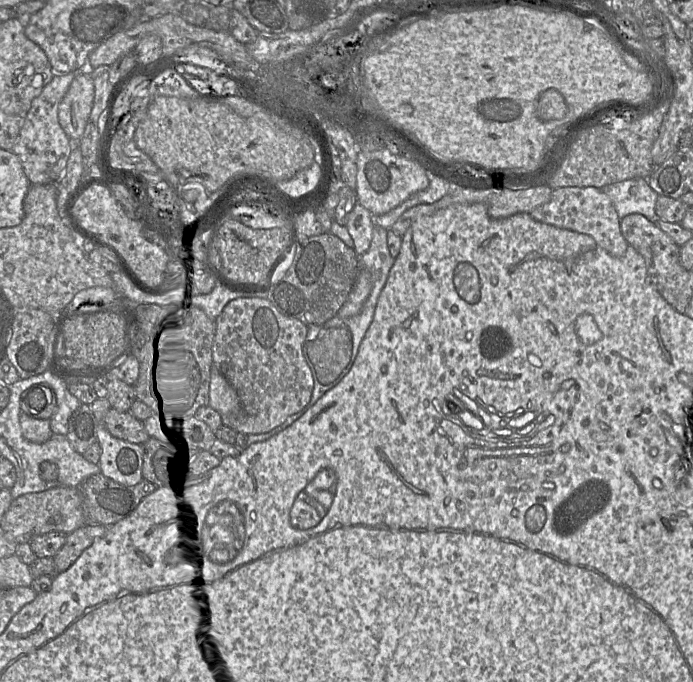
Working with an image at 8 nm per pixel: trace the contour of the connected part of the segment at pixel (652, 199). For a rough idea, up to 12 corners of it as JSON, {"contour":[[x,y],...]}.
{"contour":[[646,178],[601,188],[620,220],[642,214],[651,222],[658,194]]}

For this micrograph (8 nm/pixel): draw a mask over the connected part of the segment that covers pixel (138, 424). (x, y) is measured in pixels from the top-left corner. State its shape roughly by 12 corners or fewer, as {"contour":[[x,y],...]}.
{"contour":[[110,408],[104,424],[111,435],[143,445],[147,424],[130,412]]}

